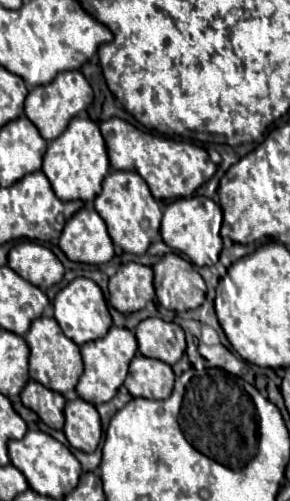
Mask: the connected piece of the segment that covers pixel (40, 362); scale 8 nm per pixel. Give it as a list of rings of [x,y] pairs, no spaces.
[[[40,317],[32,321],[30,331],[26,333],[24,339],[30,347],[30,379],[58,393],[72,391],[80,379],[80,373],[84,371],[84,365],[82,365],[82,355],[78,345],[62,333],[60,325],[52,317]]]

